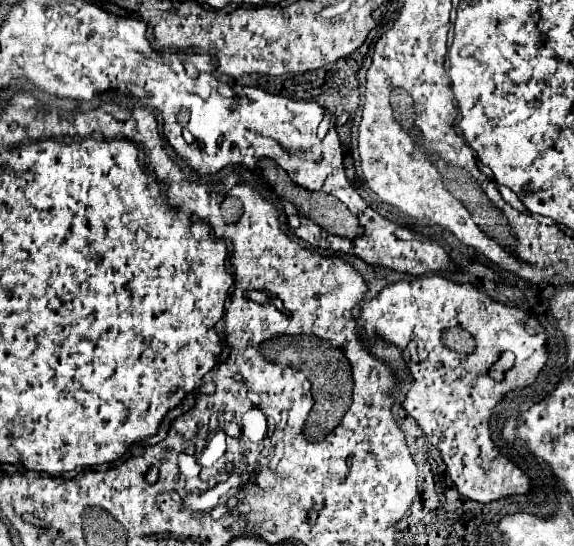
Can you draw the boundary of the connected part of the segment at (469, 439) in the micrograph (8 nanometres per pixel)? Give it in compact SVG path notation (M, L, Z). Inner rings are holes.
M423 275L413 281L393 283L373 301L363 303L359 325L367 335L379 335L389 343L395 343L405 359L411 357L413 381L403 401L403 409L419 423L431 445L439 449L447 471L463 497L477 503L491 503L509 495L525 495L533 489L531 479L515 463L499 455L499 449L491 439L489 419L495 405L501 403L509 391L533 385L547 363L547 333L535 317L489 299L483 289L473 285L453 283L439 275ZM417 311L425 311L423 321ZM449 327L469 331L477 339L477 349L471 355L447 349L441 343L441 333ZM505 351L515 353L515 375L493 381L489 371Z

